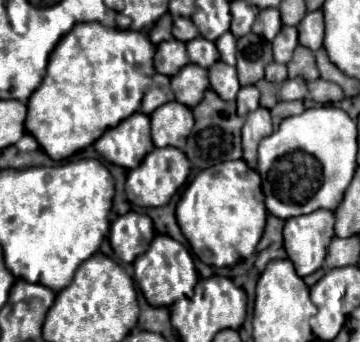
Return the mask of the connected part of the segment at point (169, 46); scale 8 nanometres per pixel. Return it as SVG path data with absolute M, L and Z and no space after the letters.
M167 40L157 44L157 52L155 52L155 70L159 74L165 76L175 76L175 72L179 72L179 68L189 64L189 56L185 50L185 44L179 40Z

